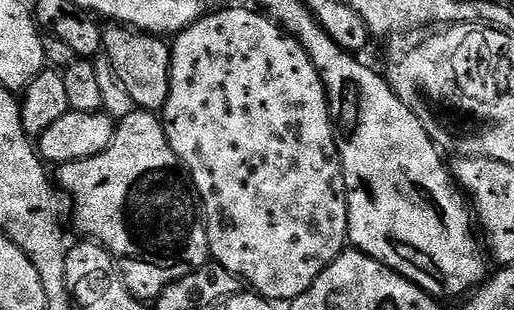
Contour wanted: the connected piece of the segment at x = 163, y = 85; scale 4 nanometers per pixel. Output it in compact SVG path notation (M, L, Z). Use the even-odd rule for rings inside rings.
M108 22L103 25L103 55L110 58L114 74L126 86L133 105L145 112L159 113L166 104L170 90L170 66L172 50L167 39L151 36L148 32L138 32L135 28L126 28L122 24Z

